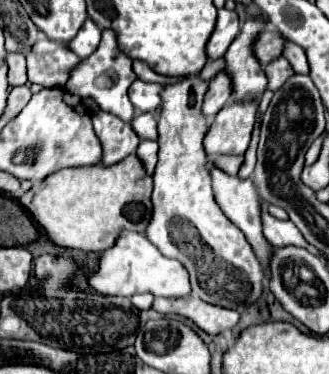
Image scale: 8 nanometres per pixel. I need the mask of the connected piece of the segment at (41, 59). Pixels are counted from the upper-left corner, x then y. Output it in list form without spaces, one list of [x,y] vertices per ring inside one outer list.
[[[41,39],[29,53],[29,81],[43,87],[65,87],[71,71],[81,59],[55,41]]]

